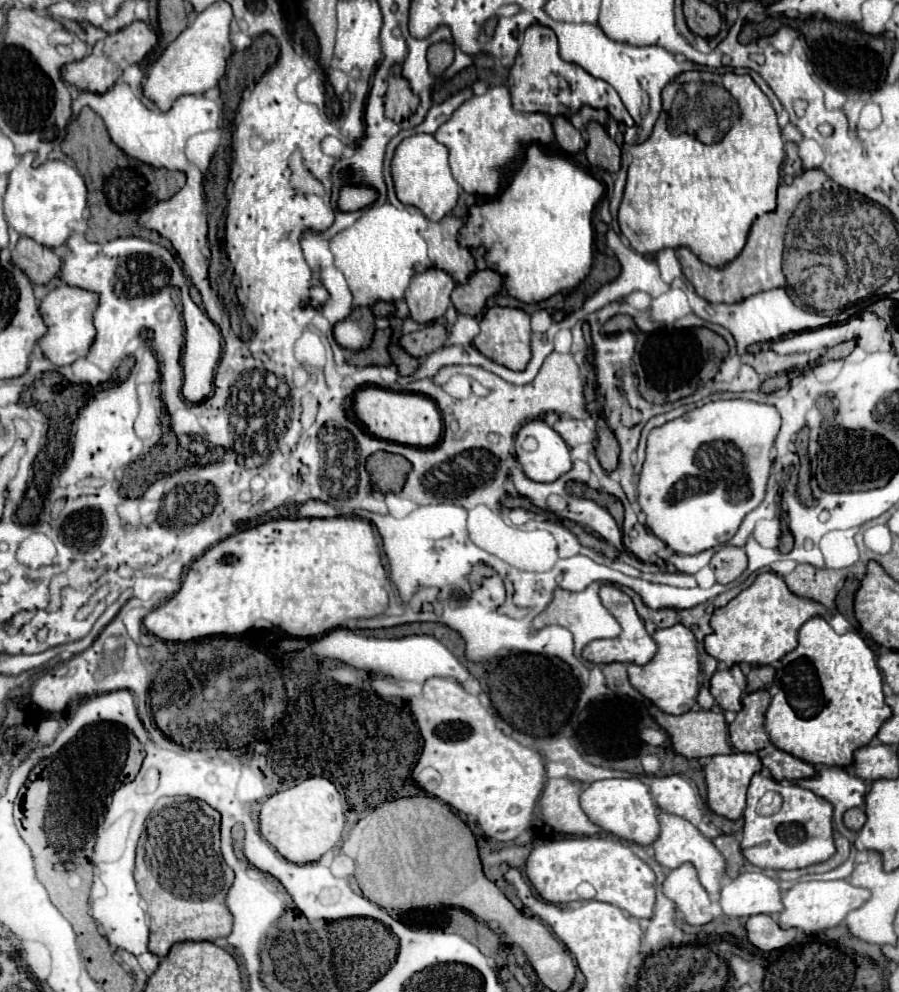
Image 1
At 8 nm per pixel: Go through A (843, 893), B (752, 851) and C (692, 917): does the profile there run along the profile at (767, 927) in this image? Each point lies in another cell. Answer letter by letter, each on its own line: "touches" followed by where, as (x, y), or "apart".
A: touches (787, 928)
B: apart
C: apart

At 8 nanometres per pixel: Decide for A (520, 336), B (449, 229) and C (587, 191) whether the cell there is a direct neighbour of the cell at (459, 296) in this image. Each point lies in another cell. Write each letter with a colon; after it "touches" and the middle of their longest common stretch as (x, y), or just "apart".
A: touches (484, 311)
B: touches (469, 278)
C: touches (496, 272)

